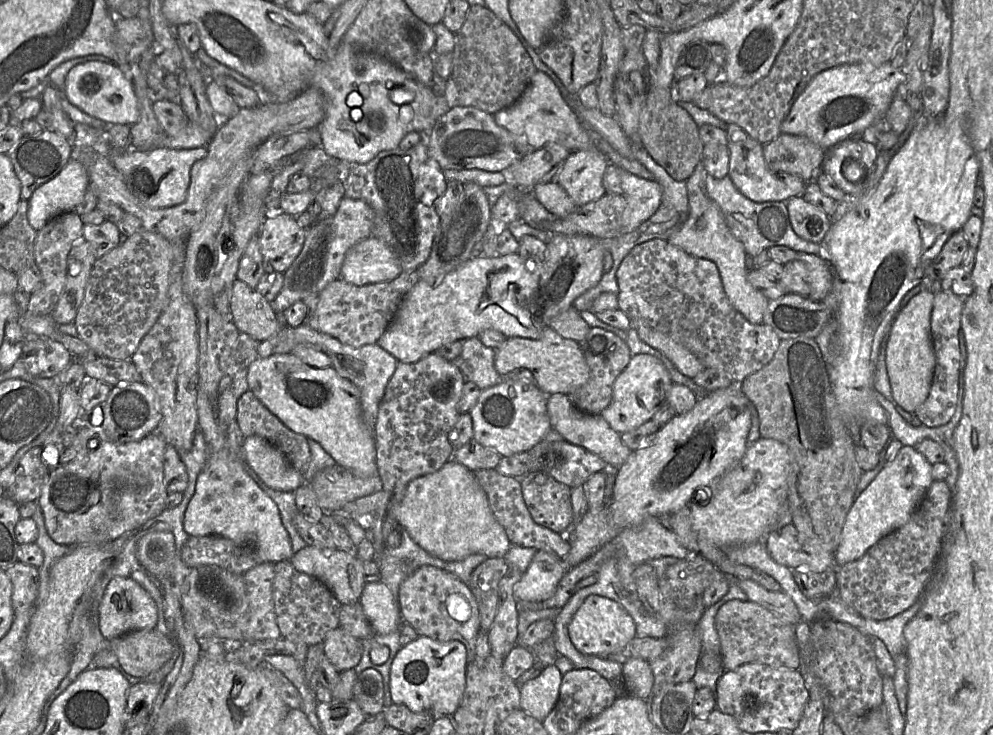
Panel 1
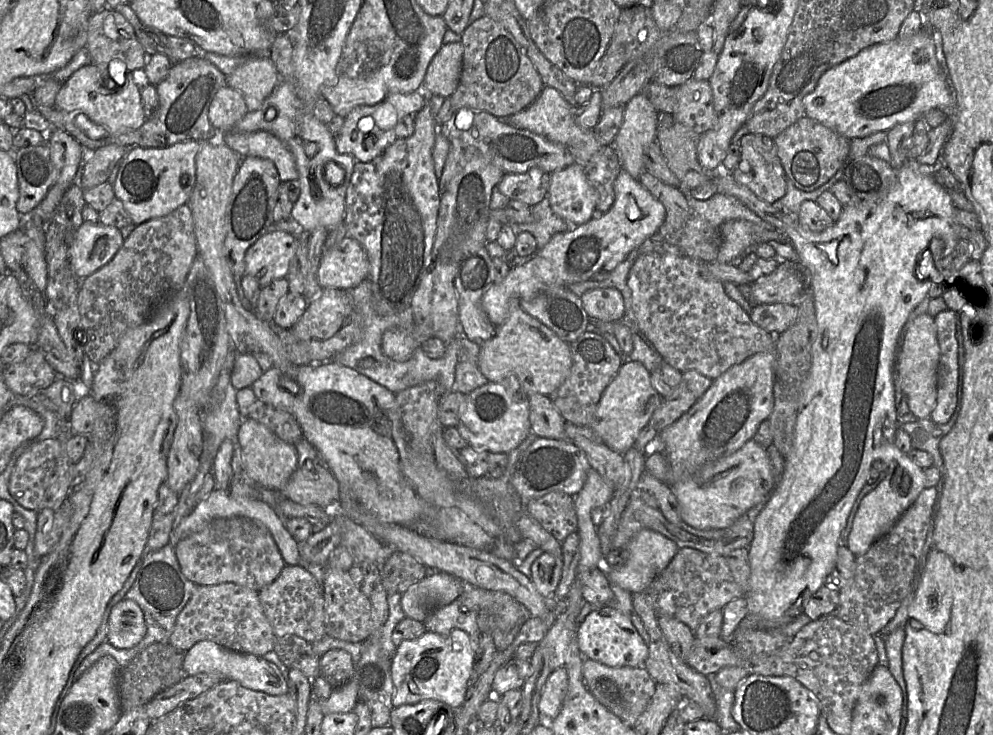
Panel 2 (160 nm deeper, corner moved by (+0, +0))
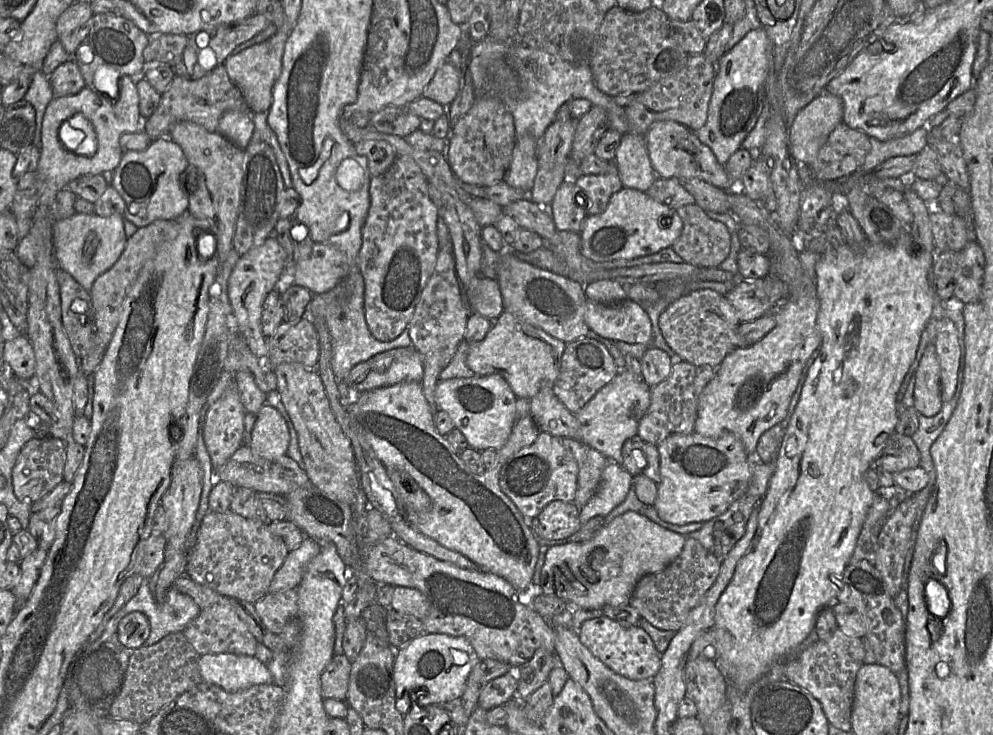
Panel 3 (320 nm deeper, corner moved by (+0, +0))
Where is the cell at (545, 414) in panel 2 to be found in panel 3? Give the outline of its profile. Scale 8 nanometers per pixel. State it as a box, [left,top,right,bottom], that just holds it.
[561,437,609,510]

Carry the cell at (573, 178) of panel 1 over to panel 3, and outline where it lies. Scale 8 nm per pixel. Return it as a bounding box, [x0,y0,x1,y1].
[549,180,587,234]

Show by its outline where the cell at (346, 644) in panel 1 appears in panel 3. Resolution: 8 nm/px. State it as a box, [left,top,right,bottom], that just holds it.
[321,655,351,701]

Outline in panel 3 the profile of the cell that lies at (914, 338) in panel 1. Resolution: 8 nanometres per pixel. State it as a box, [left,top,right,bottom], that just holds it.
[914,344,942,417]

